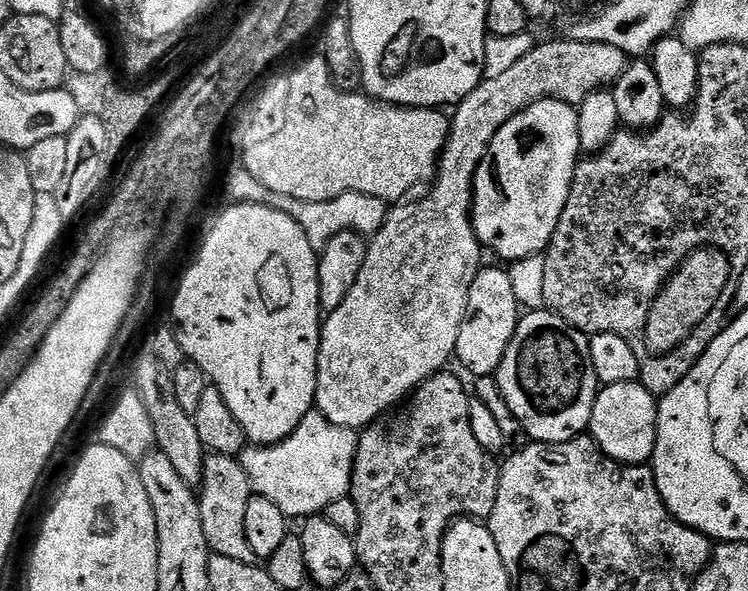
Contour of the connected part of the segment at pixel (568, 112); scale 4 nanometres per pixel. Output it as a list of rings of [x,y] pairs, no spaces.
[[[539,100],[522,110],[490,142],[488,153],[476,171],[472,187],[472,225],[485,249],[505,262],[539,256],[548,250],[554,230],[562,218],[562,210],[570,198],[572,179],[582,156],[578,138],[579,111],[561,100]]]

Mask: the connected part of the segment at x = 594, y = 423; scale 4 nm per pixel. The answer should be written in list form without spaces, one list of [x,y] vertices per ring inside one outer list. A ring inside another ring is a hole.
[[[636,380],[605,384],[596,393],[588,432],[592,441],[620,464],[648,464],[656,445],[658,400],[646,386]]]

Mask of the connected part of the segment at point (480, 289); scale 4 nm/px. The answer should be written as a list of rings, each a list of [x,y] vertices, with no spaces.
[[[481,267],[474,278],[474,286],[470,286],[470,298],[466,298],[466,318],[462,318],[462,330],[458,330],[455,359],[460,360],[461,366],[472,372],[473,377],[495,376],[521,315],[522,309],[518,298],[514,298],[508,271],[503,267]]]

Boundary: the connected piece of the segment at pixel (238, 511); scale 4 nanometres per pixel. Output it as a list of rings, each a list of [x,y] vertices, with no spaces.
[[[205,455],[198,499],[202,514],[202,534],[206,534],[206,542],[215,555],[234,558],[234,562],[257,563],[254,550],[246,539],[246,506],[252,495],[250,478],[246,478],[246,470],[242,470],[237,457]]]

